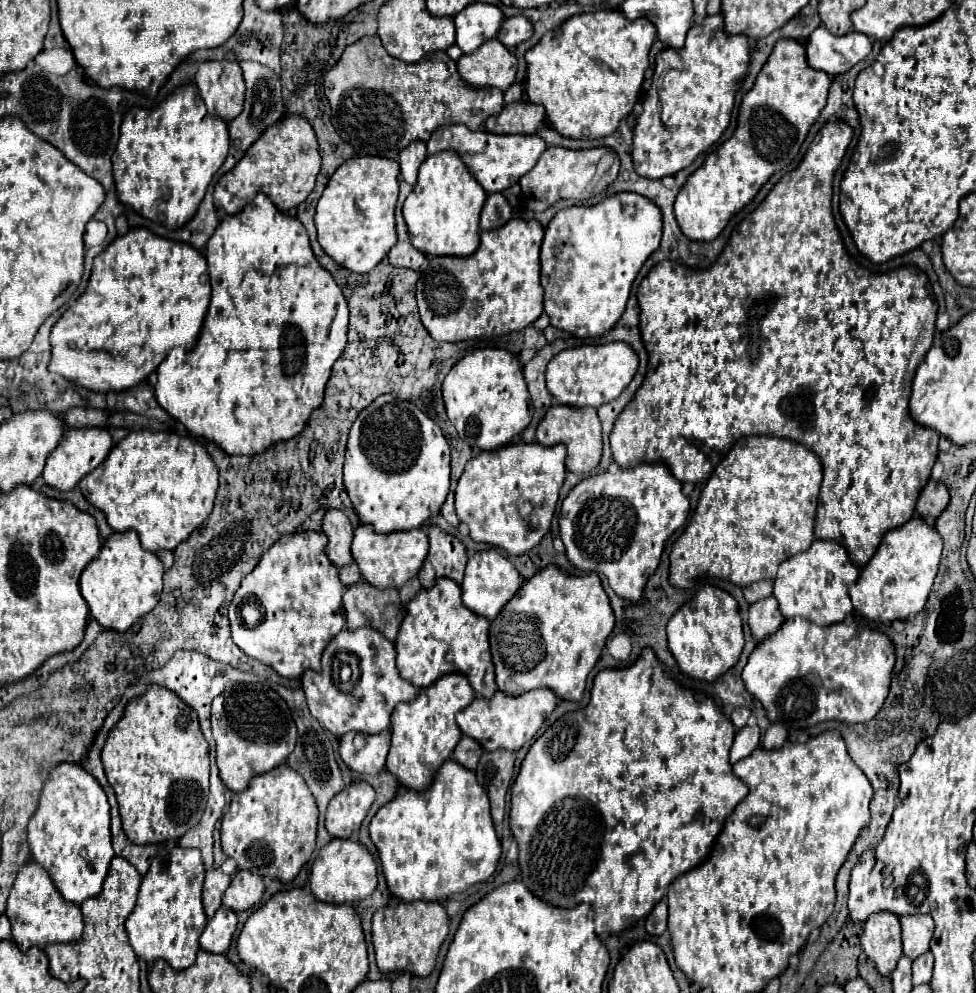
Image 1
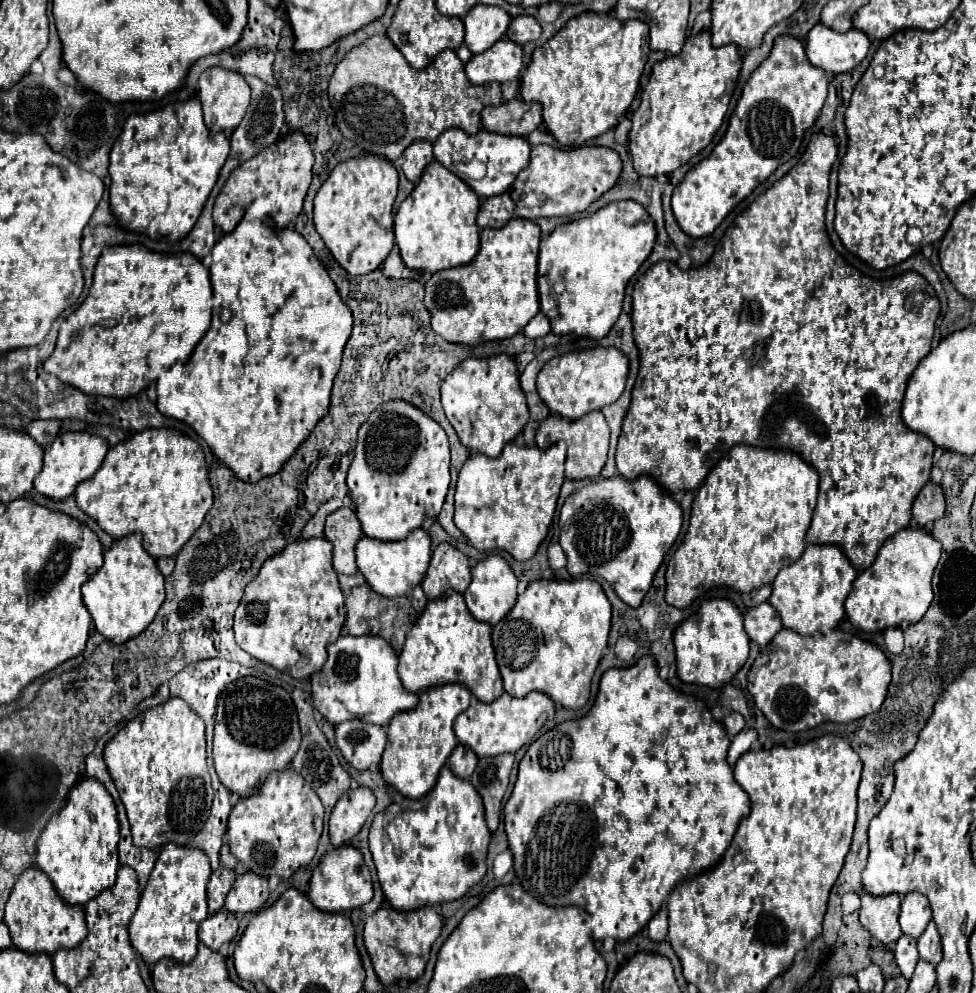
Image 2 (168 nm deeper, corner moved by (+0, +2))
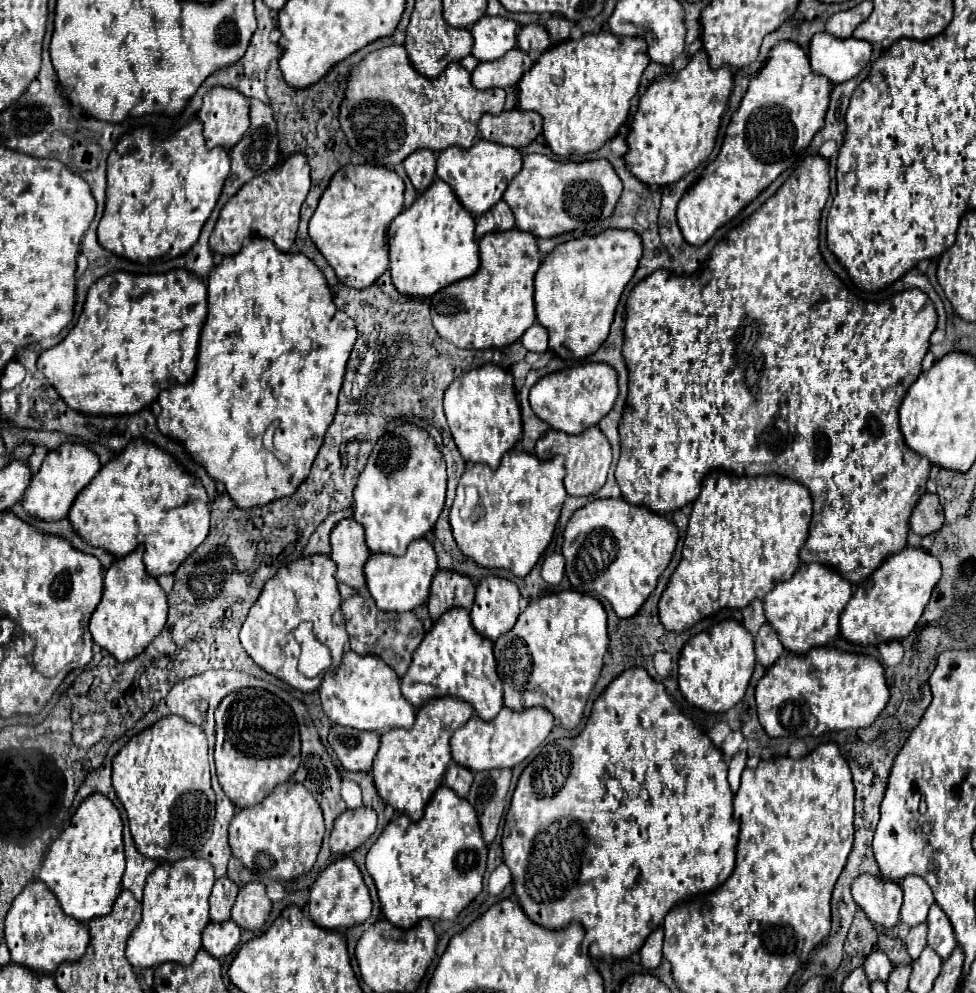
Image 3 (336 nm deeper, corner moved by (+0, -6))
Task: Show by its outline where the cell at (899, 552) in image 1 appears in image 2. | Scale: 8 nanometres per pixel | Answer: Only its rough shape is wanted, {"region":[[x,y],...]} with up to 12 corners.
{"region":[[888,538],[844,604],[866,632],[918,622],[940,542]]}

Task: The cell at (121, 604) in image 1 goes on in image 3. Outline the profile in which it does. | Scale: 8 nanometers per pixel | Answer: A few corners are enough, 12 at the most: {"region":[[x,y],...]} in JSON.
{"region":[[138,548],[114,560],[90,618],[120,662],[142,654],[168,616]]}

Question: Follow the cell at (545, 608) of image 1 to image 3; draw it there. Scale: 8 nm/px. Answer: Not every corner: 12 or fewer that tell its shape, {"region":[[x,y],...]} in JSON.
{"region":[[530,600],[494,642],[504,706],[580,724],[608,650],[600,600]]}

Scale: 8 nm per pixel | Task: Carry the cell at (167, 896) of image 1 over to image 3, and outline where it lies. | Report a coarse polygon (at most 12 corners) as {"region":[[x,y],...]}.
{"region":[[158,864],[126,958],[186,966],[210,922],[212,864]]}

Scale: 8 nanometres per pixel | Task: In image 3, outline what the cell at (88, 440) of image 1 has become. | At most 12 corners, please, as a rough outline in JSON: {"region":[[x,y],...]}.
{"region":[[82,444],[46,454],[22,500],[32,518],[66,518],[100,470]]}

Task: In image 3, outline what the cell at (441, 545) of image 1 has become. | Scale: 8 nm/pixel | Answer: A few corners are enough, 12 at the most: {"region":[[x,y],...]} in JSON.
{"region":[[450,570],[432,580],[432,622],[456,606],[470,610],[474,582]]}

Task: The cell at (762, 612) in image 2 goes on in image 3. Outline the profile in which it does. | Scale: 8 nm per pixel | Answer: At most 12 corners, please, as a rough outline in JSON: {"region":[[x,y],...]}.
{"region":[[774,628],[756,634],[756,660],[770,668],[782,654]]}

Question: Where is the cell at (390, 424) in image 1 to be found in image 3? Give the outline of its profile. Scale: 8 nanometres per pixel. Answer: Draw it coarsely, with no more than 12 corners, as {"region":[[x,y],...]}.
{"region":[[404,424],[354,490],[372,554],[402,556],[444,508],[446,462]]}

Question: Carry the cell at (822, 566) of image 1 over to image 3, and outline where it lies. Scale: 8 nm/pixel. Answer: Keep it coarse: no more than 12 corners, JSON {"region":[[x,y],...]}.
{"region":[[800,564],[764,598],[790,654],[826,646],[854,586]]}

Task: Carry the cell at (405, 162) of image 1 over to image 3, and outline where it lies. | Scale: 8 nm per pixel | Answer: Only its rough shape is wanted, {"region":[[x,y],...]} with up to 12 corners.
{"region":[[416,150],[404,168],[422,194],[436,178],[436,156]]}

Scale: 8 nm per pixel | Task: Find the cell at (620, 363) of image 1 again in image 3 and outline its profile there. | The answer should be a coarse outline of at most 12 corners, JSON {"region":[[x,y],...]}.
{"region":[[604,362],[560,370],[530,390],[534,414],[580,434],[616,400]]}

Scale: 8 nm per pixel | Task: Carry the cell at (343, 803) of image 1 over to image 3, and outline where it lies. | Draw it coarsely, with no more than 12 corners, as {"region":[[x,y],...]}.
{"region":[[372,808],[346,810],[334,822],[330,850],[346,856],[376,830]]}

